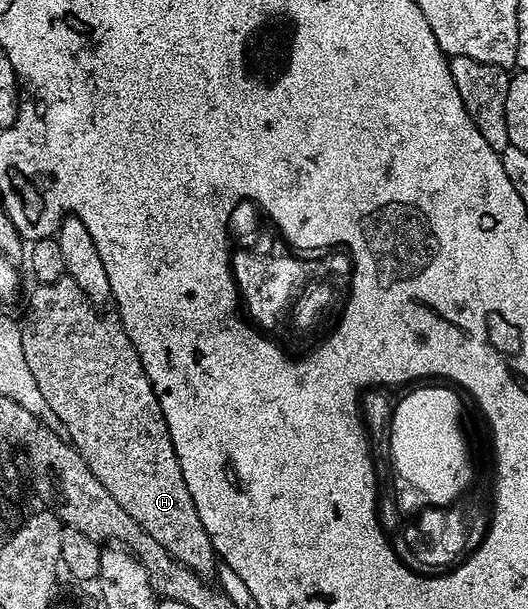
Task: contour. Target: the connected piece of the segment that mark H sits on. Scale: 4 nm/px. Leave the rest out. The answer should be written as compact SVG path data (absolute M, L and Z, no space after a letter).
M62 276L55 282L47 285L38 283L34 287L35 289L30 293L30 302L26 305L26 319L24 318L21 322L24 354L29 370L32 371L33 378L36 379L36 384L40 387L45 401L53 411L56 411L57 417L64 421L70 436L70 444L84 459L84 463L88 463L92 475L96 475L96 479L100 479L100 483L104 483L108 495L112 495L112 499L116 499L116 503L120 503L120 507L124 507L124 511L128 511L128 515L132 515L132 519L136 519L136 523L140 523L142 530L148 535L152 535L152 539L156 539L156 543L160 543L160 547L164 547L164 551L168 551L168 555L172 559L184 563L184 567L188 567L196 575L207 579L213 578L216 573L216 554L208 539L208 531L204 531L204 523L200 523L200 515L196 515L196 503L192 503L192 495L188 495L188 483L184 483L184 471L180 471L180 459L176 459L176 451L172 447L164 411L160 411L160 403L156 399L152 383L140 363L140 355L136 351L136 347L132 347L132 339L128 339L128 335L124 331L122 322L118 320L117 316L110 314L109 317L108 314L102 313L106 311L100 311L99 306L95 305L93 301L87 301L84 291L70 277Z

